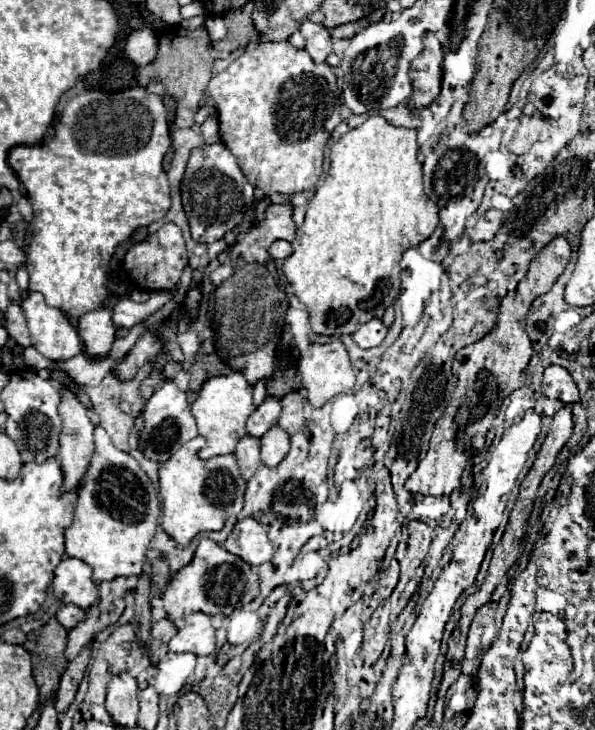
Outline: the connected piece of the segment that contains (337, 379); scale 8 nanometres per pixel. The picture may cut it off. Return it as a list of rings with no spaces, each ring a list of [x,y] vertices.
[[[340,341],[312,345],[300,359],[298,371],[312,407],[322,407],[334,395],[350,391],[356,381],[348,353]]]

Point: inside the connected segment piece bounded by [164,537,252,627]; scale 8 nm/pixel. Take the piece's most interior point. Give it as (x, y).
(214, 582)

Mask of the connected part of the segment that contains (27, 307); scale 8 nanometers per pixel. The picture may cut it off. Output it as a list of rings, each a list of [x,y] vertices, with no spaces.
[[[30,293],[22,301],[32,345],[52,361],[64,361],[82,353],[80,337],[60,309],[48,307],[40,293]]]

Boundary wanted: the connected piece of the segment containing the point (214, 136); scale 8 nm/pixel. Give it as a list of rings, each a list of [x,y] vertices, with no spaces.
[[[210,115],[202,125],[200,125],[200,135],[204,139],[206,145],[218,143],[220,141],[220,133],[218,133],[218,117]]]

